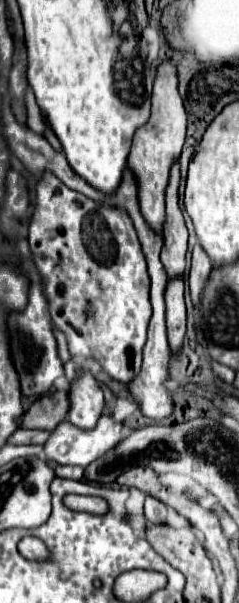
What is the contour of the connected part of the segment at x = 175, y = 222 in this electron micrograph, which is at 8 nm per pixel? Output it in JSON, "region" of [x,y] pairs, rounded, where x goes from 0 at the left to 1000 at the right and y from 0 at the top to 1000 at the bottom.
{"region":[[[728,264],[728,280],[711,287],[711,303],[695,310],[686,410],[669,423],[711,463],[770,456],[778,406],[787,406],[787,380],[778,380],[778,367],[745,340],[745,310],[753,310],[753,267]]]}

